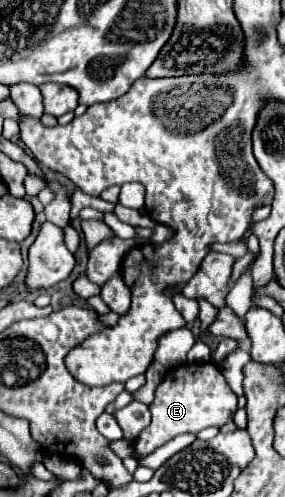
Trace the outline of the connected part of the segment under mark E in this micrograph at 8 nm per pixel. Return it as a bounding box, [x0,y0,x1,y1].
[135,364,237,460]

